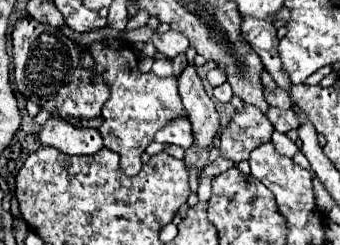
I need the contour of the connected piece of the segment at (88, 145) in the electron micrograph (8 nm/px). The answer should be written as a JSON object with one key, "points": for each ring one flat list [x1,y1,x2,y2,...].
{"points":[[49,118,39,132,39,142,43,146,55,146,63,154,95,154,103,148,103,138,97,130,79,130,67,122]]}

